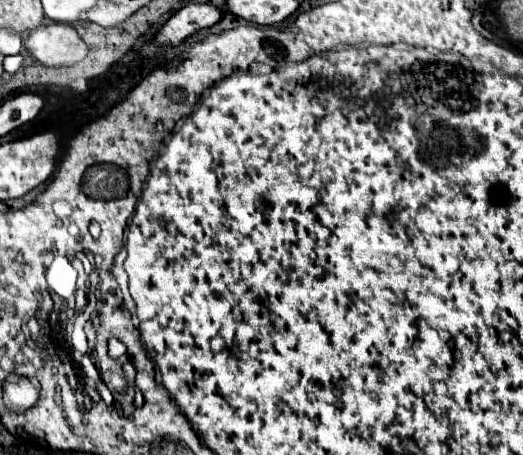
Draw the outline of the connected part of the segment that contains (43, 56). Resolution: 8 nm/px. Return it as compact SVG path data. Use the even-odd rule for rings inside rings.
M70 24L38 26L26 38L28 52L44 66L72 66L80 62L88 46Z

